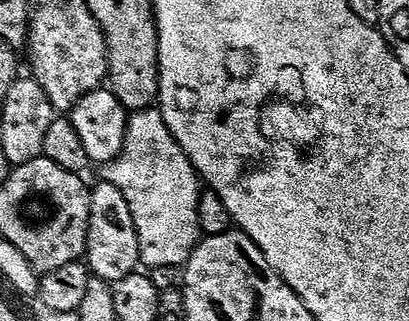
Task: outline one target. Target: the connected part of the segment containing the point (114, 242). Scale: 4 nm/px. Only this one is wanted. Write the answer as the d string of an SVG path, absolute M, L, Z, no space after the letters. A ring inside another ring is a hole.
M100 180L95 190L90 190L87 203L87 247L85 260L88 269L98 280L114 283L125 275L136 272L140 264L139 244L131 226L131 212L117 187Z

